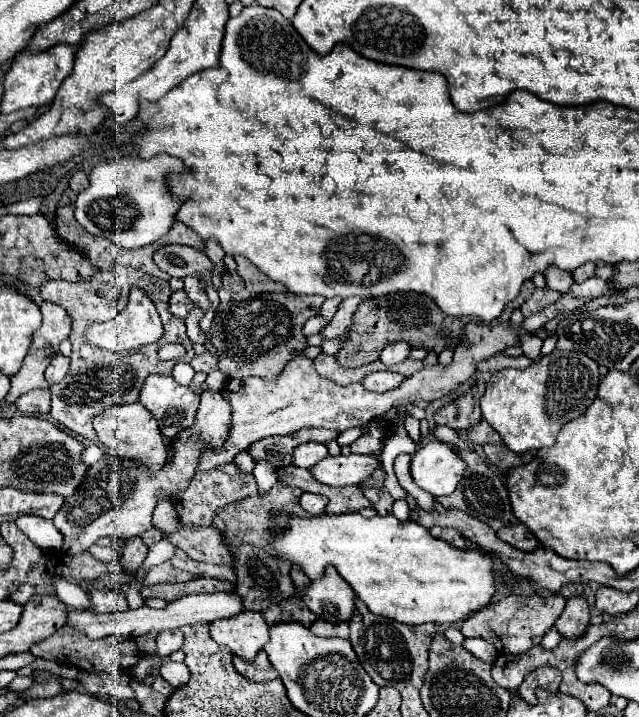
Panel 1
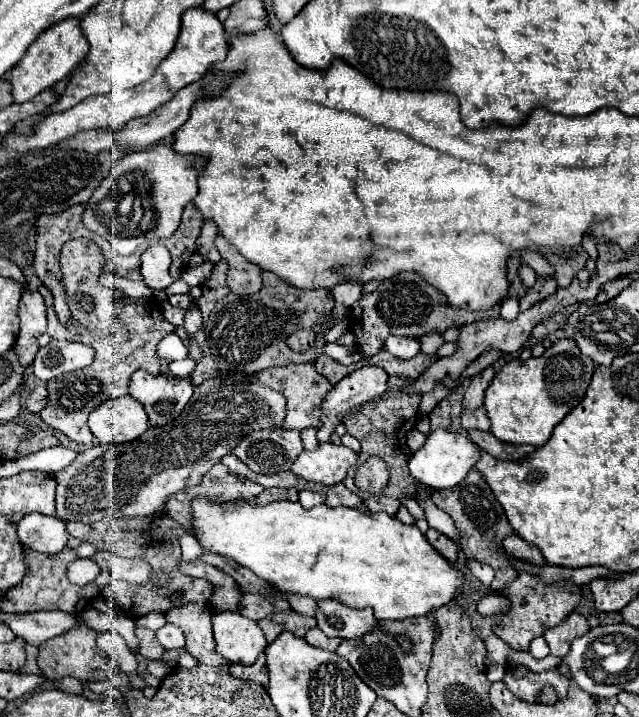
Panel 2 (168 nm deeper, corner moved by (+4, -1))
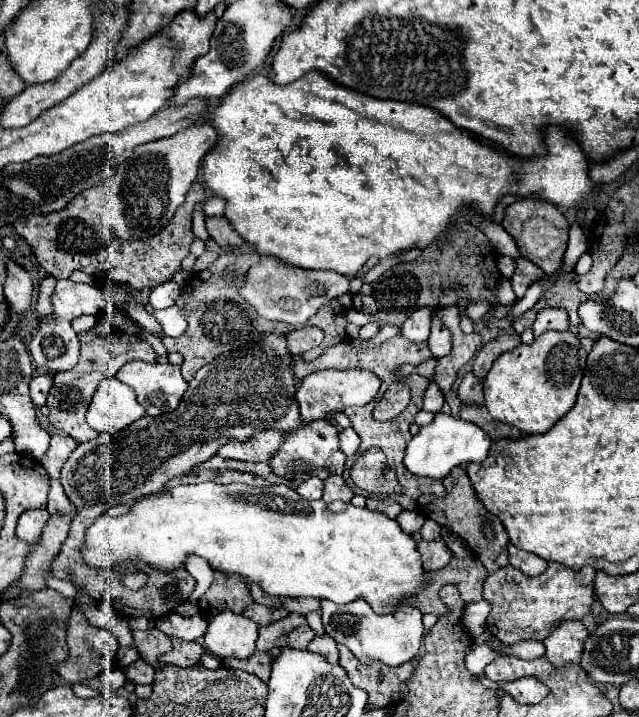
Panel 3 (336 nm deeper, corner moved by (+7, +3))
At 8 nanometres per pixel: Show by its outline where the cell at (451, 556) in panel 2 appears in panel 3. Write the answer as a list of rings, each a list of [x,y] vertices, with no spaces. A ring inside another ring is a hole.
[[[420,540],[418,552],[422,554],[424,570],[428,570],[428,572],[444,568],[452,558],[452,552],[448,550],[448,546],[442,540]]]

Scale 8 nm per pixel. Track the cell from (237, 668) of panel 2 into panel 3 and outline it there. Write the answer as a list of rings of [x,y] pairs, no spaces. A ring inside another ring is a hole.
[[[254,652],[250,658],[246,660],[236,660],[236,658],[228,658],[222,660],[222,664],[226,668],[234,668],[234,670],[244,670],[250,674],[256,674],[262,682],[268,682],[270,678],[270,666],[272,666],[272,656],[268,652]]]

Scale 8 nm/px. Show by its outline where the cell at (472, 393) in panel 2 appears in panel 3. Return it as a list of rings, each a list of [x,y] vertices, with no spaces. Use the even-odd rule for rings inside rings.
[[[504,334],[504,336],[500,336],[500,338],[494,338],[494,340],[486,342],[486,344],[480,348],[480,352],[476,354],[476,358],[474,358],[472,374],[482,382],[484,376],[488,374],[488,370],[492,368],[494,360],[496,360],[500,354],[504,354],[504,352],[508,352],[508,350],[514,350],[516,346],[520,346],[520,336],[518,336],[518,334],[512,334],[512,336]]]

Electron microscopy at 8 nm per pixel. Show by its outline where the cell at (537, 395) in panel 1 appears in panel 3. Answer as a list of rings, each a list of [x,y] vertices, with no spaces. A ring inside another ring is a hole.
[[[544,332],[538,336],[530,346],[520,344],[518,348],[502,354],[490,368],[490,372],[484,378],[484,400],[488,412],[514,428],[518,428],[522,434],[544,434],[548,432],[576,402],[582,372],[586,368],[586,352],[582,350],[576,334],[572,332]]]

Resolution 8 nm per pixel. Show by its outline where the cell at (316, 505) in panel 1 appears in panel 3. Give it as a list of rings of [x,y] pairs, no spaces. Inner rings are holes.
[[[310,478],[306,482],[302,482],[296,492],[306,498],[306,500],[320,500],[322,498],[322,492],[324,492],[324,482],[320,478]]]

